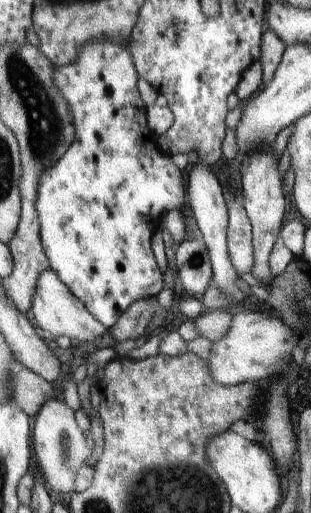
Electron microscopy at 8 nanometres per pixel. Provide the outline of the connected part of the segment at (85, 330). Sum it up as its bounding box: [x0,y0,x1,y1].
[31,270,109,341]

